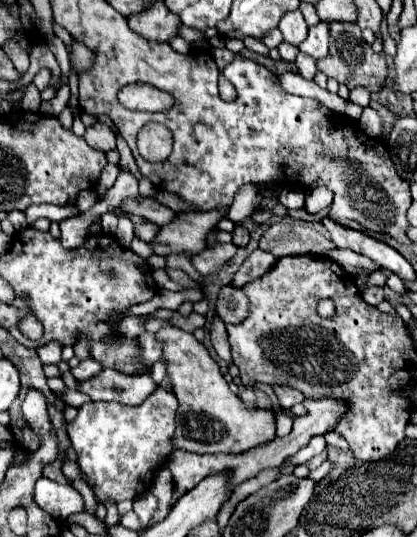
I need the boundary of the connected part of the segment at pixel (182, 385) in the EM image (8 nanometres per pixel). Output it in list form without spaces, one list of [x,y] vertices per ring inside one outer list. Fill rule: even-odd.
[[[174,326],[162,328],[156,336],[162,344],[172,390],[180,404],[176,412],[176,448],[196,454],[240,454],[274,440],[274,414],[264,408],[246,408],[244,402],[230,392],[218,362],[208,354],[202,342],[198,342],[190,332]]]

